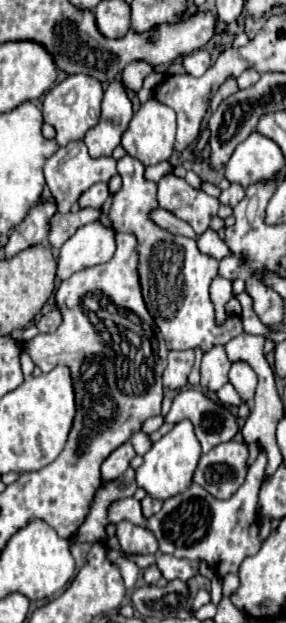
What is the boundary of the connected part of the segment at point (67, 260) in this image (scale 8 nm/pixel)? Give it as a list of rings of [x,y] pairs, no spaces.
[[[90,222],[76,230],[58,252],[58,276],[66,280],[74,272],[104,264],[116,250],[116,230],[102,222]]]

